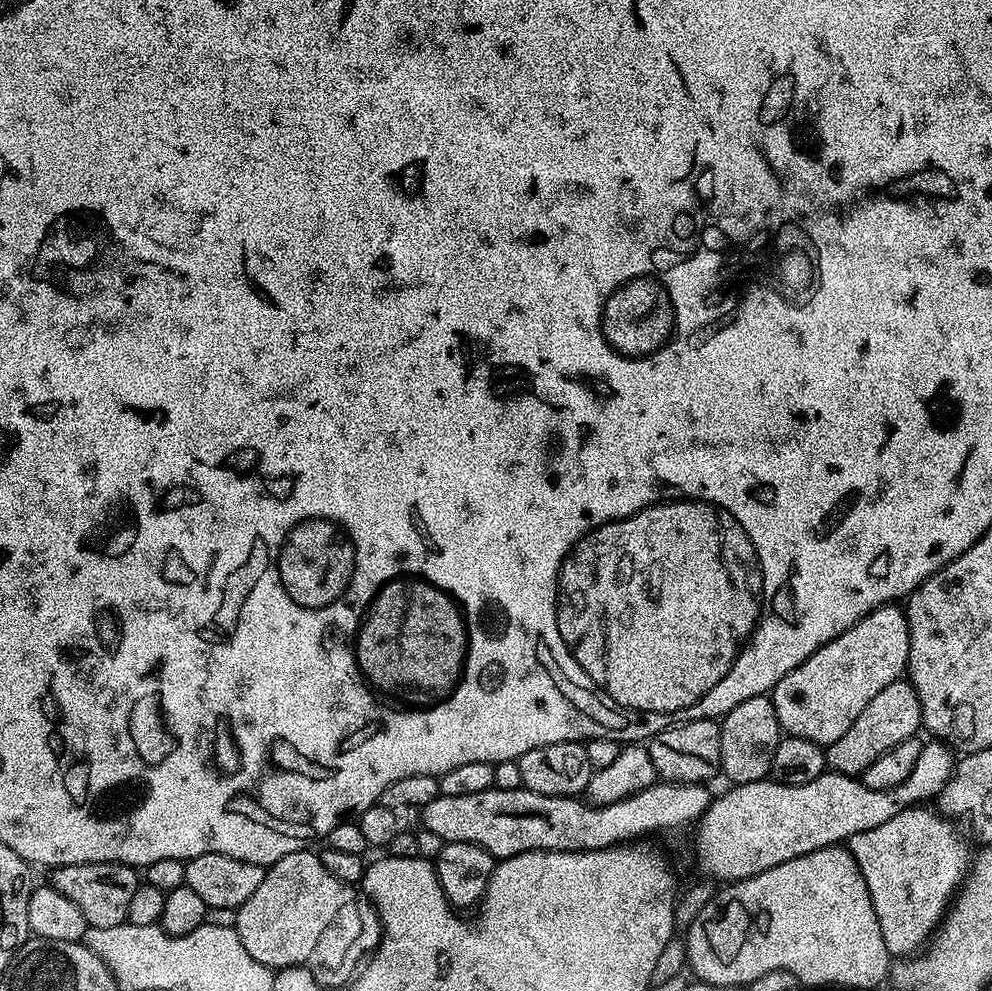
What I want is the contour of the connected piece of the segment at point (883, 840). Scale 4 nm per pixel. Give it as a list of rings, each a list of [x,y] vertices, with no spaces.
[[[917,806],[902,810],[894,814],[890,822],[882,822],[882,826],[874,826],[874,830],[862,830],[862,834],[854,834],[846,841],[848,851],[858,862],[862,878],[866,878],[870,902],[874,902],[874,914],[878,914],[882,942],[886,942],[886,950],[892,958],[911,957],[931,941],[970,867],[968,844],[952,825],[955,823],[947,815],[936,810],[931,812],[928,808]]]

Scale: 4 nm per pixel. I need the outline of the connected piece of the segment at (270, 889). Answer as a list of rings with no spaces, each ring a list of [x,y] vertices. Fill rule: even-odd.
[[[305,850],[286,854],[265,871],[262,886],[258,886],[258,890],[254,890],[250,898],[246,898],[242,907],[236,909],[236,933],[240,935],[242,946],[246,946],[250,958],[262,962],[267,968],[279,970],[307,965],[322,932],[326,930],[330,922],[334,921],[338,910],[342,909],[342,906],[346,905],[350,899],[348,892],[350,892],[349,885],[334,878],[334,874],[330,874],[330,870],[322,866],[320,857],[315,851],[312,853],[312,850]]]

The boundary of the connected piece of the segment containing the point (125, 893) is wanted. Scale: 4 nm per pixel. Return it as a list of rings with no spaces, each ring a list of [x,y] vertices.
[[[71,864],[51,869],[50,876],[52,876],[51,887],[56,888],[58,894],[66,894],[66,898],[70,898],[70,902],[74,902],[78,910],[82,910],[84,920],[93,928],[125,923],[130,910],[130,897],[142,882],[141,873],[130,864]]]

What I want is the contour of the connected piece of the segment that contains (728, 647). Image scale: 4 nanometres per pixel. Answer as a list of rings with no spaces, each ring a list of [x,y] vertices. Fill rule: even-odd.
[[[703,500],[657,502],[638,510],[632,516],[599,524],[572,547],[571,552],[565,556],[556,579],[556,625],[565,649],[572,653],[581,673],[615,707],[629,712],[679,714],[682,709],[694,706],[694,702],[701,700],[710,690],[714,690],[714,686],[718,686],[718,682],[722,682],[722,678],[726,678],[736,655],[752,635],[752,629],[756,627],[756,621],[761,615],[762,577],[750,538],[732,515],[714,504],[705,504]]]

